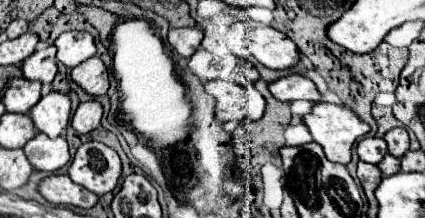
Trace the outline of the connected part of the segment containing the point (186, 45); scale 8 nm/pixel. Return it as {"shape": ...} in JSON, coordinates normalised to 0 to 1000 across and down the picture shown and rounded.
{"shape":[[[431,124],[398,142],[398,197],[412,216],[421,252],[440,271],[464,234],[473,188],[478,188],[478,142],[468,124]]]}

